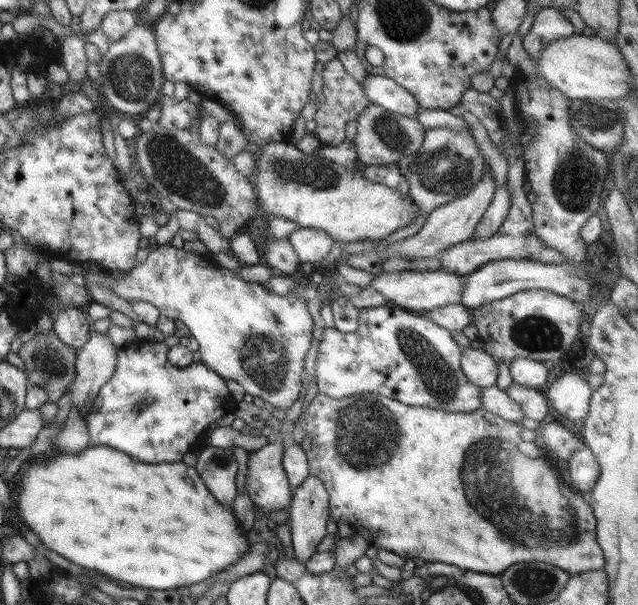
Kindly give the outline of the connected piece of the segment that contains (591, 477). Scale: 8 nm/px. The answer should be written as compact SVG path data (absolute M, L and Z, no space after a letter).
M582 445L568 462L570 471L566 473L566 479L572 481L573 492L579 494L582 491L591 490L601 474L597 457L592 450L588 446Z

